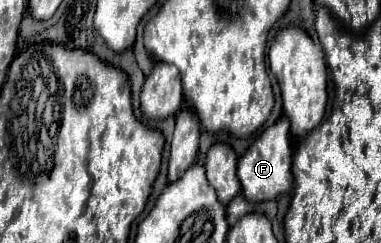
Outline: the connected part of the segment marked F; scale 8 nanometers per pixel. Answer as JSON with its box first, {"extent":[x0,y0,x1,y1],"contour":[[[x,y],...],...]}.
{"extent":[237,117,293,203],"contour":[[[279,117],[275,125],[263,131],[263,135],[245,151],[237,165],[237,177],[241,181],[243,197],[251,203],[271,201],[287,193],[293,185],[291,177],[291,143],[289,143],[289,119]]]}

